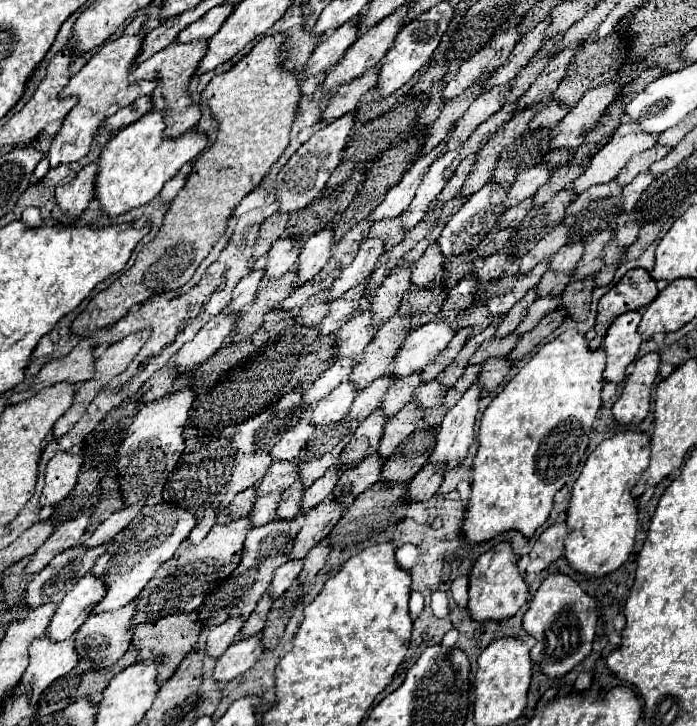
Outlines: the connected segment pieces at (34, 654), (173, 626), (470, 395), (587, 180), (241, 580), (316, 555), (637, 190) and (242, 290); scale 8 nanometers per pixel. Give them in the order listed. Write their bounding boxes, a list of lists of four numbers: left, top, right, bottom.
[[21,637,79,705],[133,611,203,683],[429,381,481,465],[573,125,657,193],[199,519,301,629],[297,543,331,583],[623,171,657,211],[225,269,265,313]]

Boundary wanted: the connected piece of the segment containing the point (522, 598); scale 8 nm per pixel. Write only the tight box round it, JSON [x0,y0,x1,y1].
[469,543,529,621]

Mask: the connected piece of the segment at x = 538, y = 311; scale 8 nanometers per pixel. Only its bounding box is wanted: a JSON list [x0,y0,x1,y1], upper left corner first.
[517,297,561,335]

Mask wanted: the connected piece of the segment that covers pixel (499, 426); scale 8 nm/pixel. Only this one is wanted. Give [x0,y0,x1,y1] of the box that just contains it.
[461,329,605,545]

